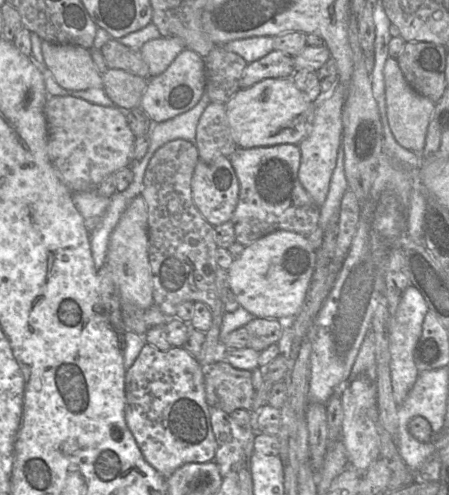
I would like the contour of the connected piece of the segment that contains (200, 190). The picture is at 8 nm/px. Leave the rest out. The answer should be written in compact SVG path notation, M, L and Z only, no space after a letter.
M227 157L212 163L199 160L192 176L191 191L194 205L212 226L231 220L238 203L239 182Z

